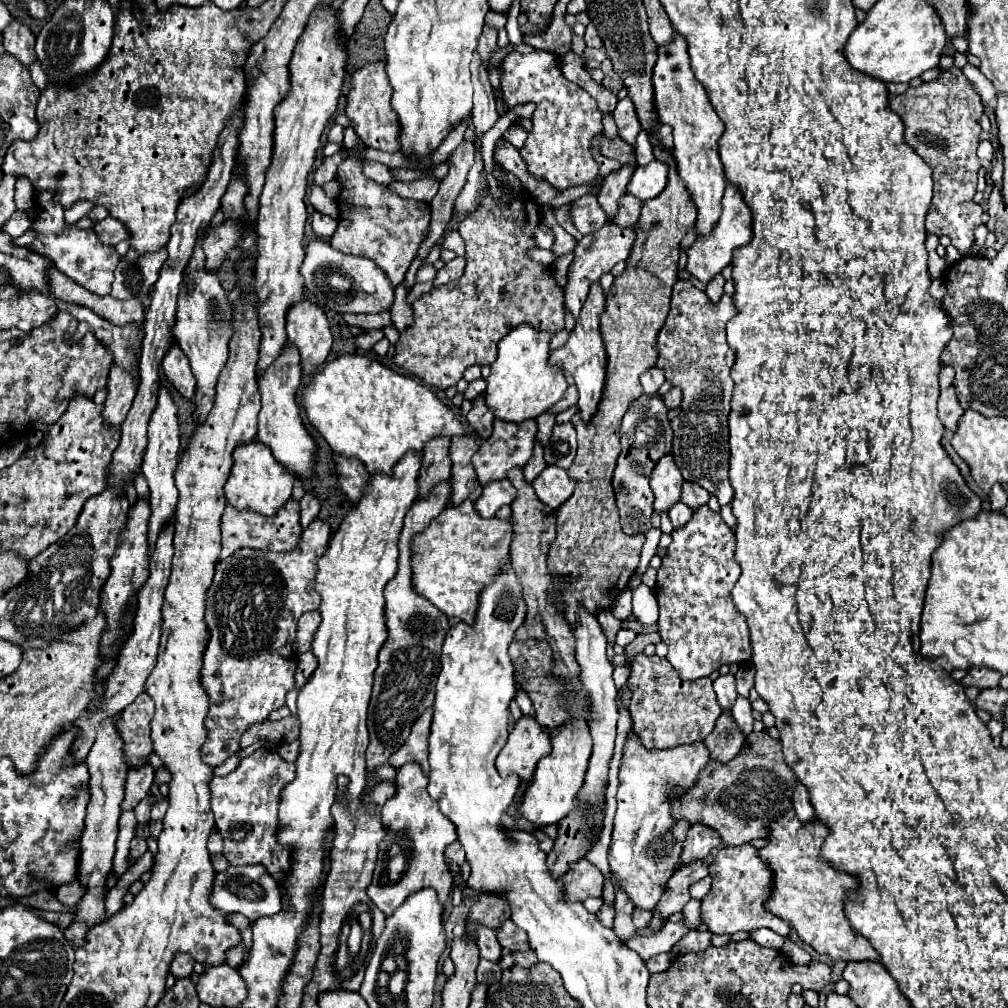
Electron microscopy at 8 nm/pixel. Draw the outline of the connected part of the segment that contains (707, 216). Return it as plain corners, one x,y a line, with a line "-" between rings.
674,34
674,40
666,46
658,46
658,62
654,66
654,102
662,124
674,128
674,160
678,174
686,182
688,192
698,208
698,236
712,230
712,224
720,218
720,200
724,194
724,170
718,156
718,140
724,132
724,122
714,112
704,86
698,82
690,68
690,56
686,38

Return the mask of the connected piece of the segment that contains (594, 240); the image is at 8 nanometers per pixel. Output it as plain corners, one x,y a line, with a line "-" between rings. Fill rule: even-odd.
612,222
604,224
600,230
592,232
592,234
586,234
578,246
574,248
574,260
568,268
568,284
566,284
566,294
564,294
564,302
568,306
568,310
574,314
580,314
580,308
588,296
588,288
592,282
598,282
602,274
610,272
612,266
620,260
626,260
628,254
630,254
630,248
636,240
636,232
632,228
620,228

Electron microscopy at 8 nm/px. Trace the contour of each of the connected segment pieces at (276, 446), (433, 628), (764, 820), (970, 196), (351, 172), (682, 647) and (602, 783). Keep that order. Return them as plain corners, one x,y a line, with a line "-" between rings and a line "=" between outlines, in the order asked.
286,342
280,356
258,376
258,390
262,394
262,410
258,422
258,440
270,446
274,458
284,464
290,472
310,478
314,458
316,458
316,444
312,436
306,432
300,420
300,408
296,404
296,390
302,380
300,368
300,352
296,344
=
450,482
436,484
426,498
418,498
406,514
404,528
400,534
400,558
398,558
398,576
394,576
384,594
386,594
386,626
388,626
388,640
384,642
378,654
378,668
374,674
374,690
368,706
368,730
370,730
370,746
366,750
366,764
368,764
368,788
376,784
378,776
374,768
378,764
386,764
388,758
404,744
412,722
424,712
424,708
432,706
434,702
434,686
436,676
440,672
440,650
450,630
448,616
444,616
436,606
428,604
422,596
412,592
412,572
410,572
410,540
414,534
422,532
446,506
450,500
452,488
=
766,730
752,732
746,738
740,754
726,764
708,762
694,786
684,792
670,794
672,824
686,820
688,824
704,824
716,830
726,846
748,844
756,838
766,838
768,820
792,808
794,772
784,764
780,740
772,740
=
956,66
942,70
940,78
930,84
936,88
932,96
914,96
912,88
908,88
904,94
890,100
890,110
904,122
904,142
932,168
934,198
926,214
926,232
948,236
952,246
966,256
974,244
974,228
982,224
984,214
982,206
974,202
980,170
976,148
982,130
978,120
984,114
984,104
=
364,144
352,150
344,148
346,156
336,170
336,180
342,186
336,198
340,218
338,228
330,238
330,246
338,250
340,240
340,252
374,260
374,264
388,276
388,280
392,280
392,286
398,286
404,280
404,274
408,272
412,260
416,258
420,244
428,236
430,204
400,198
388,186
380,186
374,180
366,178
362,174
362,164
366,160
362,156
364,150
366,150
=
708,506
694,512
692,520
672,532
672,544
668,546
668,554
662,560
658,570
656,598
660,604
660,636
662,642
668,644
668,662
678,670
682,680
698,680
702,676
710,676
722,664
746,664
750,662
750,638
746,618
736,610
732,600
732,588
740,578
740,566
734,558
736,536
730,526
720,518
718,512
712,512
=
584,606
578,608
576,612
576,626
574,626
574,636
576,636
576,660
582,668
582,684
590,696
590,712
594,716
594,720
588,722
590,726
590,736
594,740
594,750
590,756
590,766
586,772
586,780
582,790
578,792
578,802
586,808
602,808
604,804
604,788
608,782
608,766
610,766
610,758
614,752
614,740
616,740
616,720
618,720
618,710
616,710
616,688
614,688
614,680
612,680
612,664
606,658
606,636
602,632
602,626
598,624
596,616
592,616

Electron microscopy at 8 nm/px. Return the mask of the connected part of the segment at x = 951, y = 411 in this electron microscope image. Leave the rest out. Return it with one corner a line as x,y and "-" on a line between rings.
954,386
946,388
940,392
940,398
938,398
938,418
940,422
944,424
946,430
956,430
956,422
958,418
964,414
964,410
960,408
958,404
958,398
956,398
956,392
954,392

